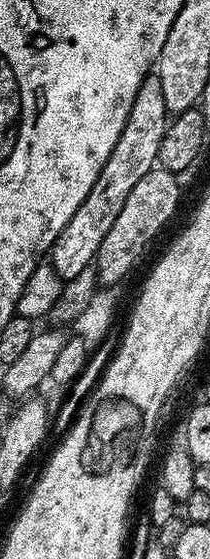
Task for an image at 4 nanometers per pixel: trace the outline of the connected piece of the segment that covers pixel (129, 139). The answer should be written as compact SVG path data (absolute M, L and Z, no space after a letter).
M152 73L141 81L137 89L137 97L133 97L133 105L129 109L129 117L125 121L125 129L121 129L121 137L117 137L117 145L113 145L113 153L109 153L109 161L101 169L97 181L93 181L93 189L89 189L89 197L81 201L77 213L61 229L57 241L49 252L51 268L62 277L69 280L76 277L86 267L95 262L95 255L101 249L101 241L105 241L105 233L113 226L117 213L121 213L133 185L145 177L157 166L161 137L165 137L169 112L165 105L165 97L161 90L161 77Z

